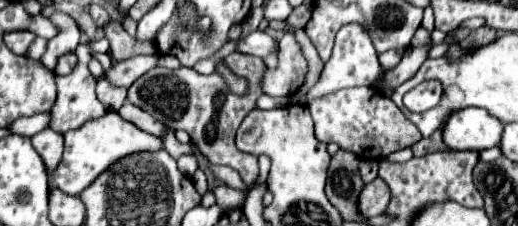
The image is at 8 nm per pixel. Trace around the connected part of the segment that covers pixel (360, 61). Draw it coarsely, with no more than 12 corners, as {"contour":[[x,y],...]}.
{"contour":[[338,31],[310,99],[344,87],[370,87],[380,69],[370,33]]}

